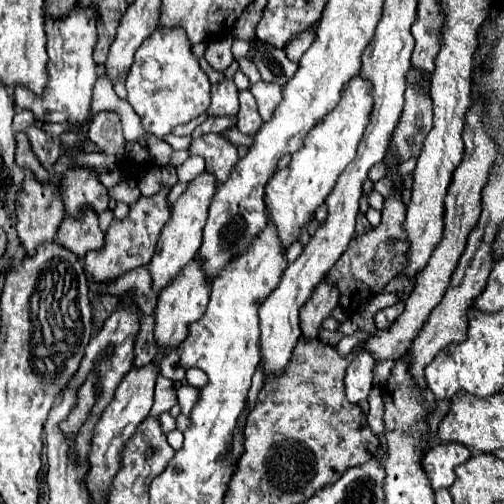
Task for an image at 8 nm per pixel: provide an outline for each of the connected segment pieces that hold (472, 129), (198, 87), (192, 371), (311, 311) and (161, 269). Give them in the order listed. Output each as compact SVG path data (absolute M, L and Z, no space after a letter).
M476 92L472 94L472 108L466 114L466 128L462 134L464 140L464 160L462 164L456 168L452 184L448 188L448 196L446 196L446 214L444 214L444 238L440 240L440 244L434 248L428 264L416 274L416 286L412 290L412 294L406 298L406 310L394 320L394 324L386 330L376 330L374 336L368 338L368 342L364 342L366 352L370 352L374 356L376 362L380 360L398 360L402 358L412 340L416 338L416 334L422 330L422 326L426 324L426 318L430 314L430 308L434 308L444 292L446 286L450 282L452 272L458 266L458 258L462 256L462 250L466 246L466 238L470 236L470 230L476 226L478 222L478 214L480 214L480 196L482 196L482 188L486 186L490 168L494 166L494 162L498 160L498 150L492 142L492 138L488 136L486 128L482 126L480 118L482 118L482 110L484 106L480 104L480 100L476 98Z
M180 28L156 30L142 42L126 76L128 102L140 116L144 132L164 140L180 124L204 114L210 106L210 82L190 52L190 42Z
M188 368L188 370L186 370L186 380L188 380L192 386L200 388L200 386L206 384L206 374L204 374L200 368Z
M322 280L316 286L312 298L300 310L300 328L306 340L318 340L322 322L332 316L336 304L338 304L338 290L334 290L334 286Z
M202 172L200 176L196 176L188 184L186 192L174 204L172 218L164 226L166 230L162 230L162 236L158 240L158 246L156 246L156 254L148 264L148 270L150 270L150 276L152 276L152 288L156 292L164 290L174 278L178 278L178 274L184 270L184 266L190 260L194 260L194 256L196 256L196 252L202 244L202 230L204 230L204 224L206 224L206 218L208 218L208 206L212 202L214 192L216 192L216 178L208 172Z

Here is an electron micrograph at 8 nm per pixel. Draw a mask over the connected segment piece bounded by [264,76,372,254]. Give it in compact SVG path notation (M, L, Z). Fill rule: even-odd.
M354 76L344 88L340 104L330 114L326 114L324 120L314 126L314 130L310 130L302 150L292 156L288 168L278 170L266 184L264 200L268 206L268 220L276 226L282 254L286 254L288 248L300 240L302 230L310 224L310 220L314 220L314 210L324 204L324 198L332 192L342 170L356 158L358 142L364 134L364 128L368 126L370 108L370 84L364 82L360 76Z

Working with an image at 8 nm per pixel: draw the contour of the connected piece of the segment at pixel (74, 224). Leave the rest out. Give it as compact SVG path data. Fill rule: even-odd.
M86 212L80 220L64 218L58 228L56 242L80 258L88 252L100 250L104 244L104 234L98 228L98 216L94 216L94 212Z

